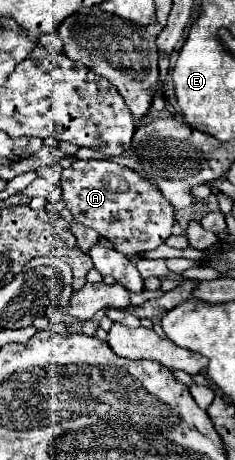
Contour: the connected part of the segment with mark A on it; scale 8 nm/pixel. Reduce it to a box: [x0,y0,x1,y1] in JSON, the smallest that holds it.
[62,161,174,255]

